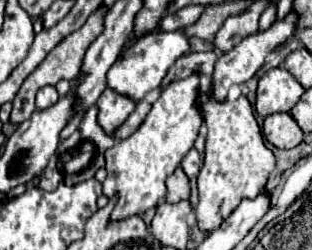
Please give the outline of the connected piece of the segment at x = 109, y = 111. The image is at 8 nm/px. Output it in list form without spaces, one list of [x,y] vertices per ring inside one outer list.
[[[105,89],[97,101],[97,107],[99,107],[97,123],[109,137],[113,137],[115,131],[129,117],[129,113],[135,109],[135,101],[123,97],[111,89]]]

